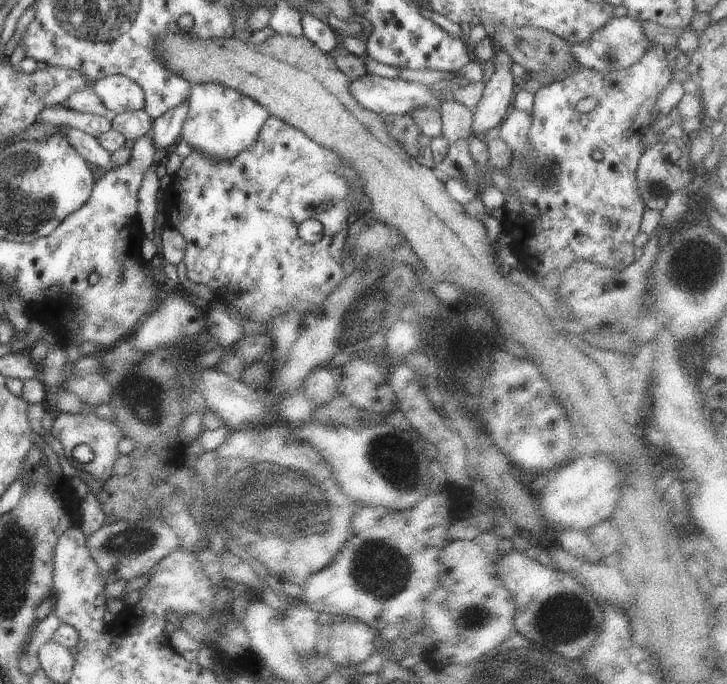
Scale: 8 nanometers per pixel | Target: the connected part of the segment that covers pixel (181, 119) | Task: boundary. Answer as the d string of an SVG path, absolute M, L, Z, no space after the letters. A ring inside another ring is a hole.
M182 101L178 106L167 110L158 118L153 119L151 130L157 149L173 149L180 139L181 130L189 111L188 101Z

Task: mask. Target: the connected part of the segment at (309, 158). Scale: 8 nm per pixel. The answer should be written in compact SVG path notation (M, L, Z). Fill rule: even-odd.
M270 115L262 125L256 140L246 150L240 151L229 161L213 161L209 154L200 151L192 151L190 155L183 158L180 169L172 174L163 186L166 224L179 230L184 237L186 250L183 262L187 268L188 279L196 284L204 284L204 286L216 290L218 294L226 294L228 290L232 290L234 294L242 294L242 292L252 294L252 292L258 290L258 294L260 294L260 290L262 290L260 300L256 300L256 298L254 300L228 300L226 304L230 304L230 310L233 313L240 312L242 316L252 319L254 322L267 323L276 317L282 317L284 313L292 312L288 310L290 304L286 306L284 302L292 302L294 312L298 310L298 306L294 302L298 302L298 304L323 302L333 290L337 289L340 281L346 276L346 268L342 263L342 252L352 219L351 214L356 211L356 216L361 216L357 221L358 223L364 223L370 219L372 201L363 190L363 184L364 181L361 180L358 173L337 152L316 144L301 130L294 128L278 117Z

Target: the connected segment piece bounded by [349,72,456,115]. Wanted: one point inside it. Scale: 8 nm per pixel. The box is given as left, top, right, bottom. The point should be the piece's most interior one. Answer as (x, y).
(387, 96)

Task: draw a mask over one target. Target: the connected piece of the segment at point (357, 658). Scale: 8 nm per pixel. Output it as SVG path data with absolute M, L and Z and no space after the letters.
M352 619L351 622L337 620L330 627L330 632L332 638L330 638L328 654L336 664L354 668L378 649L372 628L358 620Z

